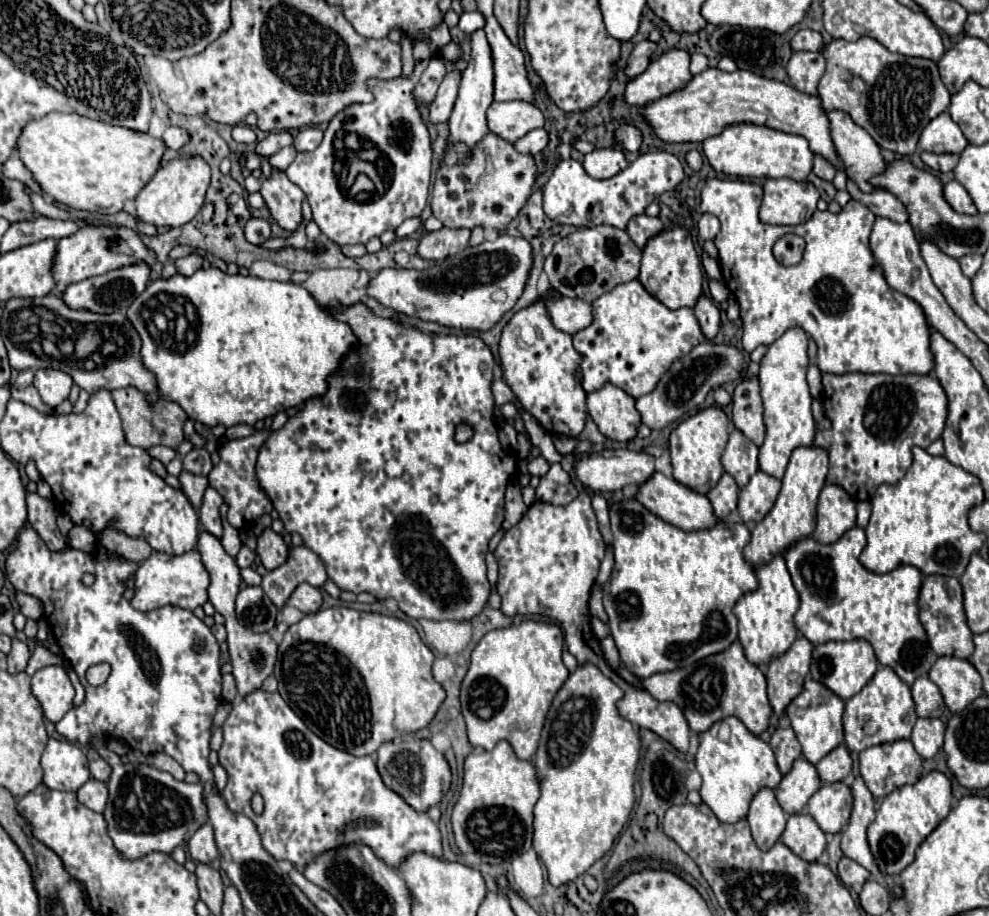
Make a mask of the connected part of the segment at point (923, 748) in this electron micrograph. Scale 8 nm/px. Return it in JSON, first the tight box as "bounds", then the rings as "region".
{"bounds":[910,717,944,759],"region":[[[920,717],[912,729],[910,739],[922,759],[932,759],[944,743],[944,723],[940,719]]]}

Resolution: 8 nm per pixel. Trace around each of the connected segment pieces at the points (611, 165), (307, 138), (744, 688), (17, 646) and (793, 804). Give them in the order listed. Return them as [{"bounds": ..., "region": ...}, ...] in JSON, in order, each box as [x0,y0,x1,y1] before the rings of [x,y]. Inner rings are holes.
[{"bounds":[584,147,628,179],"region":[[[608,147],[608,149],[594,149],[584,157],[584,169],[590,177],[608,179],[620,173],[628,165],[622,149]]]},{"bounds":[294,127,322,151],"region":[[[306,127],[306,129],[300,129],[298,137],[294,139],[294,147],[298,151],[314,151],[322,141],[322,129],[318,127]]]},{"bounds":[642,641,772,735],"region":[[[738,641],[732,643],[728,651],[720,651],[720,655],[708,655],[708,659],[702,659],[692,667],[650,675],[648,679],[642,679],[642,687],[648,689],[648,693],[658,701],[674,701],[684,711],[690,729],[696,733],[702,733],[710,729],[712,723],[734,715],[754,735],[760,735],[766,731],[772,715],[772,707],[766,695],[764,671],[746,659]]]},{"bounds":[8,639,30,673],"region":[[[14,639],[12,641],[12,651],[8,653],[8,673],[20,673],[26,669],[26,663],[30,659],[30,651],[26,643]]]},{"bounds":[774,757,822,815],"region":[[[798,757],[798,761],[794,761],[792,769],[782,777],[780,785],[774,789],[774,793],[780,807],[788,815],[794,815],[806,809],[808,799],[820,789],[820,785],[822,781],[816,773],[816,767]]]}]

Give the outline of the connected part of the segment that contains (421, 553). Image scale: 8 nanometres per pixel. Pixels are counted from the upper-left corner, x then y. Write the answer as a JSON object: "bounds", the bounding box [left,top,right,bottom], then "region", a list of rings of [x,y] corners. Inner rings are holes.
{"bounds":[256,303,516,621],"region":[[[354,303],[354,305],[348,305],[348,307],[330,307],[328,313],[330,313],[332,317],[336,317],[336,319],[340,319],[340,321],[344,321],[344,323],[350,325],[350,329],[352,329],[354,335],[356,335],[356,345],[350,347],[350,351],[340,359],[340,367],[328,377],[328,391],[326,391],[324,395],[316,397],[316,399],[306,399],[304,405],[298,409],[298,413],[296,413],[294,417],[290,417],[290,419],[284,423],[282,429],[274,431],[274,433],[266,439],[266,443],[264,443],[262,449],[260,449],[258,461],[256,461],[256,479],[258,479],[258,485],[260,485],[262,491],[268,495],[268,499],[270,499],[272,505],[274,505],[274,509],[280,513],[280,519],[282,519],[282,523],[284,523],[284,529],[286,529],[288,533],[300,533],[300,537],[304,539],[304,545],[306,545],[308,549],[312,549],[312,551],[322,559],[328,577],[330,577],[342,591],[352,591],[352,593],[356,593],[356,595],[362,593],[362,591],[368,591],[368,593],[372,593],[378,601],[382,601],[382,599],[396,599],[400,611],[404,611],[410,619],[422,619],[422,617],[424,617],[424,619],[432,619],[432,621],[446,621],[446,619],[448,619],[448,621],[470,621],[472,617],[476,617],[476,615],[484,609],[484,605],[486,605],[486,601],[488,601],[488,597],[490,597],[490,583],[488,583],[488,579],[486,579],[484,553],[488,551],[488,543],[490,543],[492,535],[500,529],[500,525],[502,525],[502,521],[504,521],[504,493],[506,493],[506,487],[508,487],[510,477],[512,477],[514,471],[516,471],[516,459],[514,459],[512,455],[508,455],[506,451],[502,451],[502,461],[500,461],[500,441],[498,439],[498,429],[494,422],[494,397],[492,397],[492,389],[490,389],[490,383],[492,383],[492,369],[494,369],[494,357],[492,357],[488,345],[486,345],[482,339],[474,337],[474,335],[432,335],[432,337],[430,337],[428,333],[422,333],[422,331],[416,329],[416,327],[404,327],[404,325],[398,323],[398,321],[378,317],[366,303]],[[460,423],[468,423],[468,425],[472,427],[472,431],[474,431],[474,435],[470,437],[468,443],[456,443],[456,441],[454,441],[454,429],[456,429]]]}

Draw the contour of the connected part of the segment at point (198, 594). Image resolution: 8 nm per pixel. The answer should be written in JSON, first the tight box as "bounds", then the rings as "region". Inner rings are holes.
{"bounds":[130,551,208,611],"region":[[[188,551],[184,555],[166,555],[166,553],[152,553],[144,559],[136,573],[134,573],[134,597],[130,605],[138,611],[152,611],[164,605],[178,605],[184,609],[196,609],[208,601],[208,571],[202,565],[200,553]]]}

